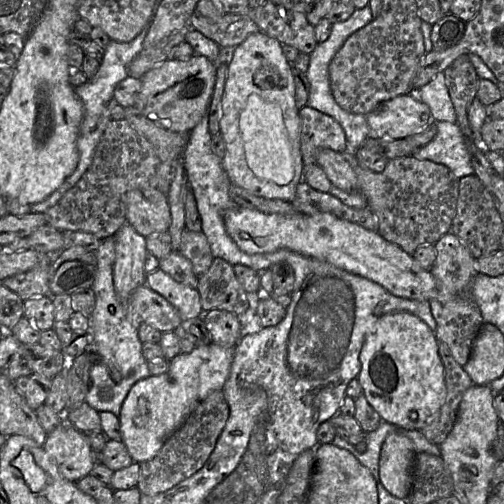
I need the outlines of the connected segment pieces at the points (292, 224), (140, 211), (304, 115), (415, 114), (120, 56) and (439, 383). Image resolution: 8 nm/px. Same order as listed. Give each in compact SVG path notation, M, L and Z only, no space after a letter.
M244 207L224 213L227 233L247 254L272 253L281 249L328 262L383 286L391 294L421 301L437 296L436 281L411 254L385 240L378 232L332 215L265 214Z
M138 188L128 191L126 194L126 222L145 238L153 233L167 231L171 223L168 199L156 188Z
M309 106L299 109L299 116L304 167L316 164L317 153L322 148L345 152L345 132L334 118Z
M410 93L381 103L365 117L368 138L374 139L407 138L434 121L429 107Z
M147 27L130 42L118 42L115 40L111 40L104 48L104 56L100 61L100 67L96 75L92 79L88 80L85 84L74 88L76 96L81 100L84 107L84 117L77 138L77 167L56 191L54 191L43 201L32 204L30 207L30 213L45 214L45 212L53 207L90 168L96 151L96 147L98 146L104 131L111 121L109 113L109 103L111 102L111 100L113 100L114 90L120 82L122 82L129 76L128 66L143 50L143 41L146 33Z
M408 312L383 315L366 337L360 352L361 370L357 377L363 396L382 421L403 430L421 430L440 411L446 398L444 367L435 332Z

